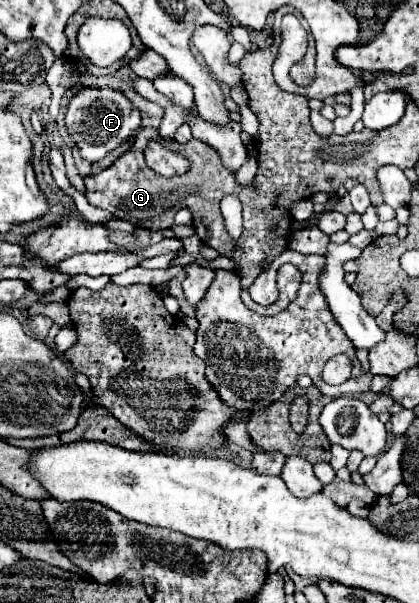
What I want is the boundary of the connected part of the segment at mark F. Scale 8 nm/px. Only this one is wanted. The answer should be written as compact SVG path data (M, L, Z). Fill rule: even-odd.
M107 86L85 88L77 96L73 96L65 116L65 124L79 148L79 154L89 162L99 162L117 146L127 142L133 134L139 132L139 122L141 122L139 110L121 92L111 90Z

